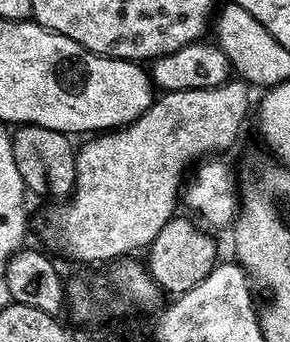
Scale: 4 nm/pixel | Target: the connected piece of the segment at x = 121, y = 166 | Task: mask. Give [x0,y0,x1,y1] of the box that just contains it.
[45,79,251,263]

